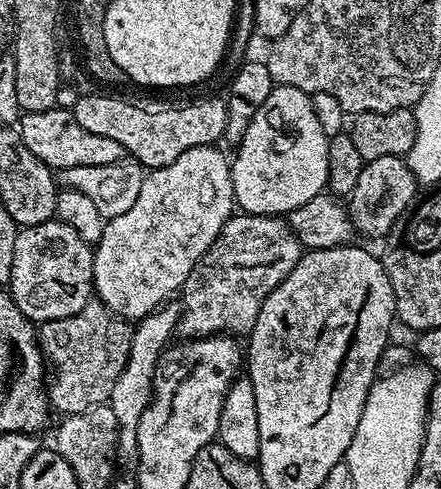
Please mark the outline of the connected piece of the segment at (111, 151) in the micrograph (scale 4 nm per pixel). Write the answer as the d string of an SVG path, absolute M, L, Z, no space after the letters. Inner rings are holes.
M55 107L35 113L23 112L16 128L28 146L28 151L32 151L36 159L40 159L49 169L55 171L68 167L100 167L103 163L116 163L124 157L122 145L116 143L116 139L95 135L85 127L80 127L69 108Z

